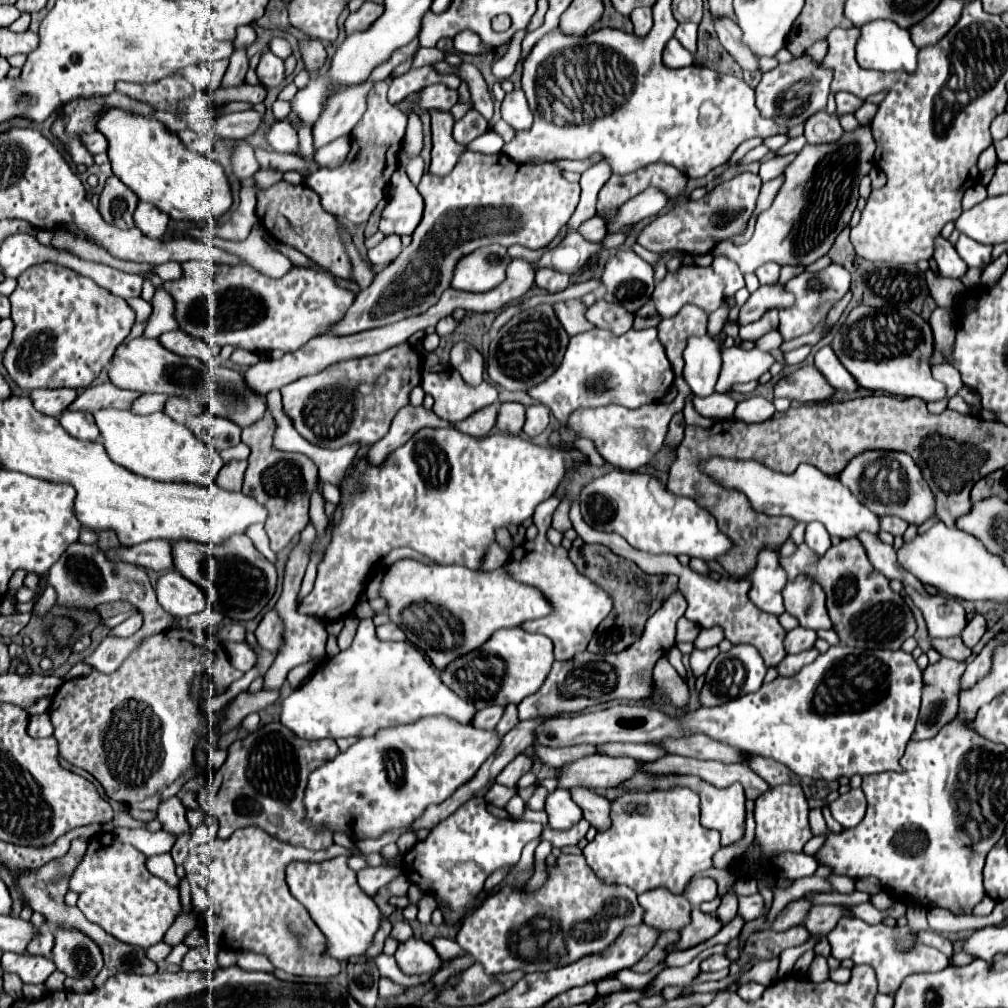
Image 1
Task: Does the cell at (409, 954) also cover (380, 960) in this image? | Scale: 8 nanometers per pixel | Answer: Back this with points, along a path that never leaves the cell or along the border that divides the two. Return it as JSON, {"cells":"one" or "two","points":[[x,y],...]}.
{"cells":"two","points":[[394,956],[397,960],[397,965],[399,966],[399,969],[401,969],[401,971],[403,971],[405,975],[427,975],[440,969]]}

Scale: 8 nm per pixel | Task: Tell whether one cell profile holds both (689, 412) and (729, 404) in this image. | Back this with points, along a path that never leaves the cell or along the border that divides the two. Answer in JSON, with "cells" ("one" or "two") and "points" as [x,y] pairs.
{"cells":"two","points":[[693,395],[692,404],[697,413],[700,413],[703,417],[706,418],[721,419]]}

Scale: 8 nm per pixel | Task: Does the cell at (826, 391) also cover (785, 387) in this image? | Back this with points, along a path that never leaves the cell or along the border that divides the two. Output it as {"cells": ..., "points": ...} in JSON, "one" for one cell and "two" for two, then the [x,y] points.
{"cells":"one","points":[[803,398]]}

